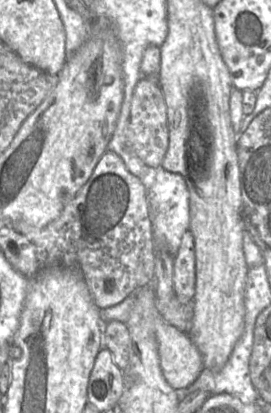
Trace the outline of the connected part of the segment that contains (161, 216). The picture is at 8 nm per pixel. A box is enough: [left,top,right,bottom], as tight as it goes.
[148,168,190,254]

